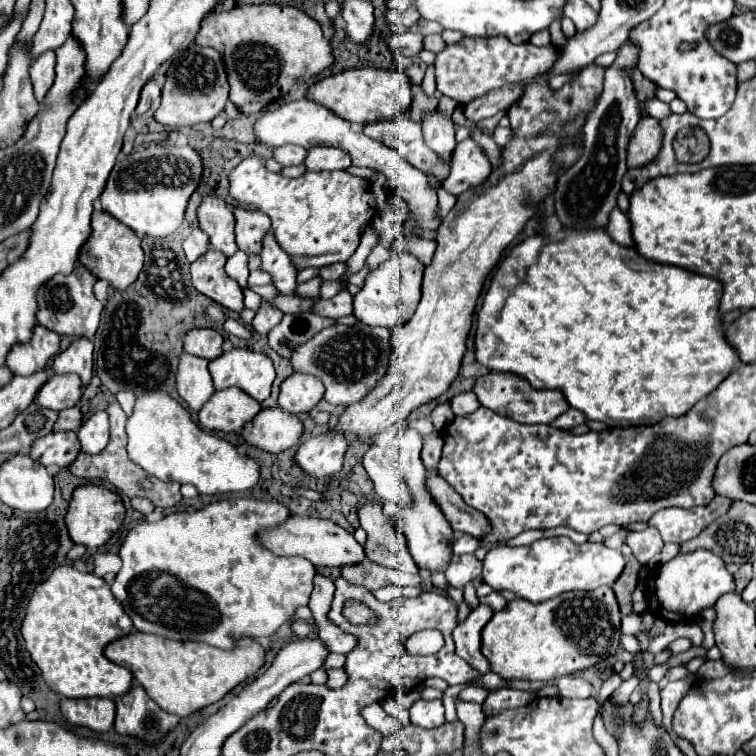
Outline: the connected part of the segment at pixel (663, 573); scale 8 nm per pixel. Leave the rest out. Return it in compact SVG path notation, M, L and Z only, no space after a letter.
M696 550L690 554L678 554L670 562L662 564L656 570L656 586L650 594L650 612L656 618L662 618L666 622L680 622L688 618L700 616L702 610L714 608L716 600L728 592L732 592L734 578L726 570L726 564L722 558L712 554L710 550Z

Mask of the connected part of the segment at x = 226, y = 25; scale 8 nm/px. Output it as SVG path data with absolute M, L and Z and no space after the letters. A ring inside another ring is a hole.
M282 4L236 6L228 12L212 12L202 20L196 44L218 50L224 58L230 100L236 106L246 102L274 102L290 92L304 78L326 70L332 62L332 46L316 20L298 8Z

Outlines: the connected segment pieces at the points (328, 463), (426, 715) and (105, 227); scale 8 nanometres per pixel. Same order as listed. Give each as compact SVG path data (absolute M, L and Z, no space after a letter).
M326 434L306 440L294 456L294 462L312 478L334 476L342 470L344 452L348 448L346 438L326 438Z
M418 700L410 708L410 722L422 728L438 728L444 724L442 700Z
M94 212L92 218L92 238L88 238L86 246L82 246L80 264L86 266L96 278L110 282L114 290L126 290L130 284L136 282L142 264L144 264L144 252L140 246L140 238L134 234L134 230L122 226L116 218L110 218L106 212Z

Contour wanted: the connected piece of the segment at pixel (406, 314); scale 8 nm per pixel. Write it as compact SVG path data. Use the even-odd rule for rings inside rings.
M390 252L390 258L380 268L368 274L364 286L354 296L354 316L368 326L382 326L388 330L402 326L402 322L408 322L412 318L422 298L420 294L422 274L424 274L424 264L418 262L412 254Z

